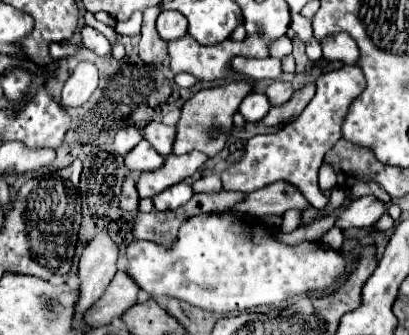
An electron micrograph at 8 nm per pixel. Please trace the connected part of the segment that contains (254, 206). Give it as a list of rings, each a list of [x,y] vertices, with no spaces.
[[[277,181],[273,185],[267,185],[259,191],[253,191],[247,195],[245,201],[233,207],[235,213],[241,215],[253,215],[253,217],[273,217],[283,215],[289,209],[311,209],[311,203],[305,199],[305,195],[287,181]]]

